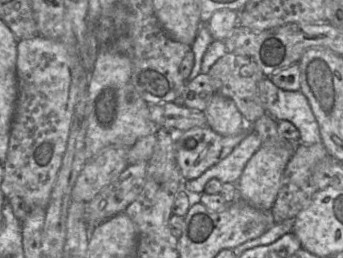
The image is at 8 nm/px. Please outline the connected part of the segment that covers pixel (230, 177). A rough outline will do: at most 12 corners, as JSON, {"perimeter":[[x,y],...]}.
{"perimeter":[[252,130],[226,158],[184,189],[202,194],[206,183],[218,179],[236,184],[247,162],[261,146]]}

